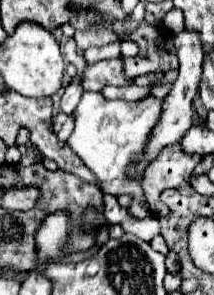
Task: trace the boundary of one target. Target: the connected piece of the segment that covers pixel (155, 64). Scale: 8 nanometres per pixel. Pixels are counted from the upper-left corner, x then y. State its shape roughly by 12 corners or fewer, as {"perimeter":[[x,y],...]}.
{"perimeter":[[144,23],[126,39],[140,54],[123,58],[128,79],[178,67],[172,35]]}

